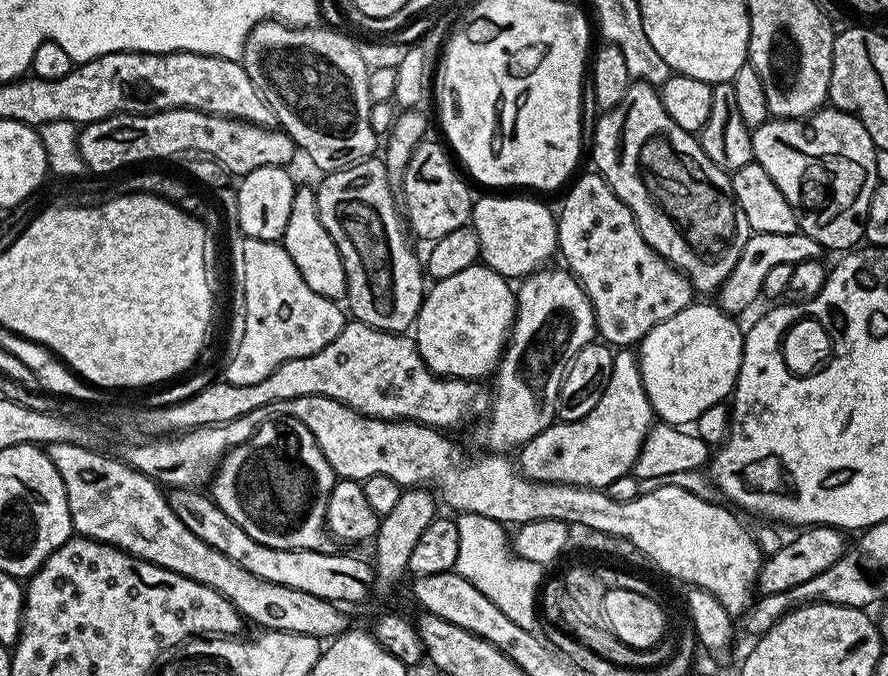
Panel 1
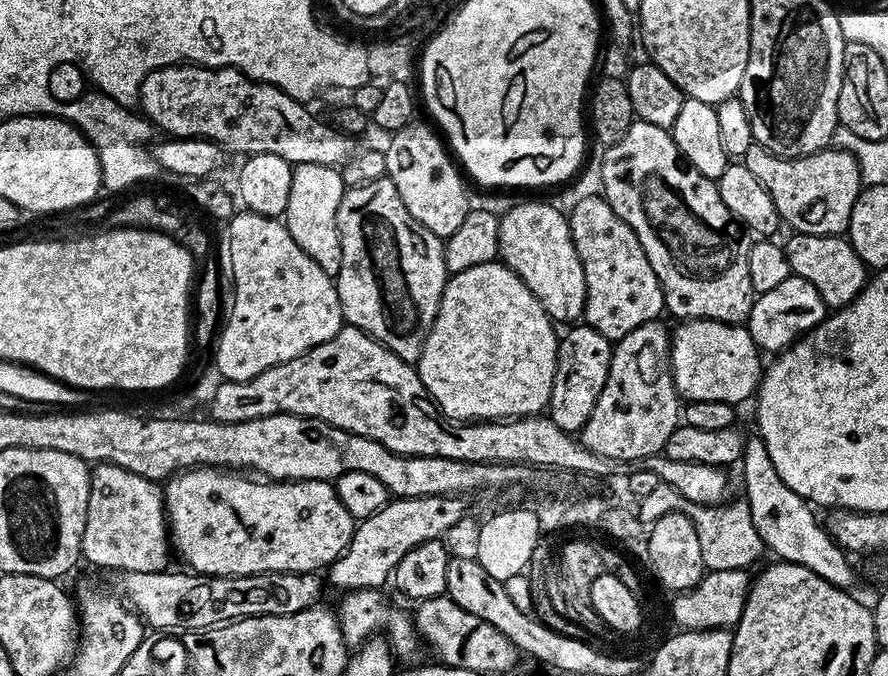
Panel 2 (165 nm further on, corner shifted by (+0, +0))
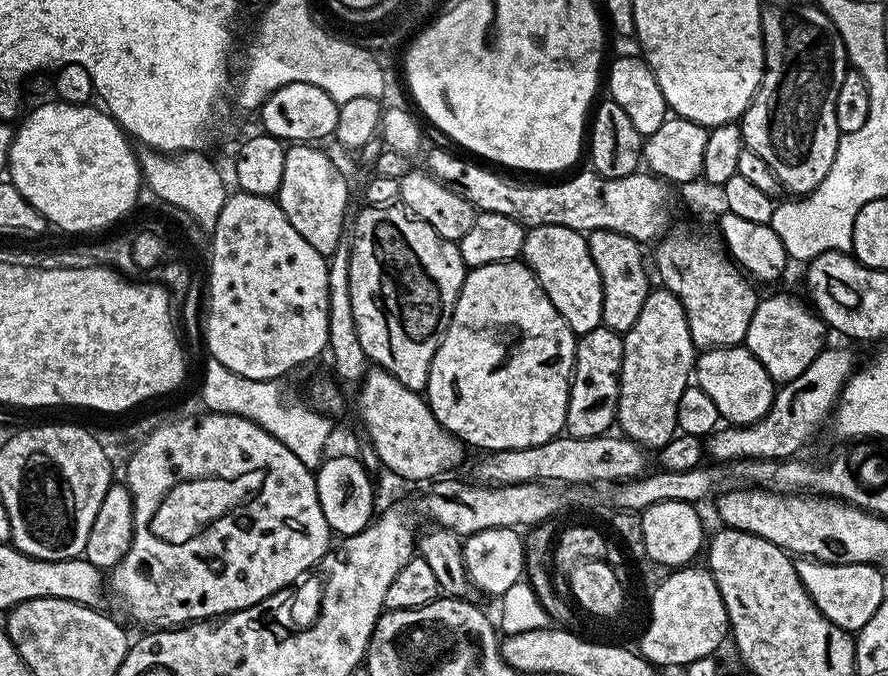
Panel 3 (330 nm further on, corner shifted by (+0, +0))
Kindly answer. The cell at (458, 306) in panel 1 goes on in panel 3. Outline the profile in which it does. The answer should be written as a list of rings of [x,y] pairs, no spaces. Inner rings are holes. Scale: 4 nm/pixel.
[[[514,259],[471,269],[464,277],[450,326],[430,362],[426,399],[434,418],[465,445],[484,448],[480,450],[488,454],[555,440],[565,431],[577,339],[527,264]]]

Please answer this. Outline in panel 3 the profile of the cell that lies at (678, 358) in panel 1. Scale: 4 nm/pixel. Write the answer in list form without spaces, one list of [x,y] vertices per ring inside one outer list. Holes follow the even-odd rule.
[[[746,346],[734,348],[710,348],[701,351],[694,365],[694,380],[700,390],[710,394],[718,410],[720,420],[732,426],[747,426],[758,422],[770,410],[776,397],[777,385],[770,374],[754,358]]]

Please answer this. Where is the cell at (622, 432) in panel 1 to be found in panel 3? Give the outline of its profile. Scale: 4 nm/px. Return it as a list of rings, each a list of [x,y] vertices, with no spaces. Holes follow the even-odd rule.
[[[653,287],[642,306],[642,314],[638,314],[638,322],[634,322],[632,329],[623,333],[623,338],[624,357],[620,367],[620,397],[616,424],[619,431],[636,444],[648,450],[659,450],[677,435],[678,398],[682,398],[682,392],[690,385],[690,377],[693,375],[698,355],[682,302],[669,288]]]

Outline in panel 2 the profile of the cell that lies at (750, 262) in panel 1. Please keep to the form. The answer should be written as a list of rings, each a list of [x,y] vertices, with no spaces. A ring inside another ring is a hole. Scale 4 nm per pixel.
[[[797,232],[789,237],[788,241],[783,241],[782,247],[792,267],[792,275],[806,278],[806,282],[814,282],[818,294],[822,294],[829,309],[845,308],[868,283],[869,269],[862,262],[862,258],[858,258],[852,243],[843,235],[815,236]]]

